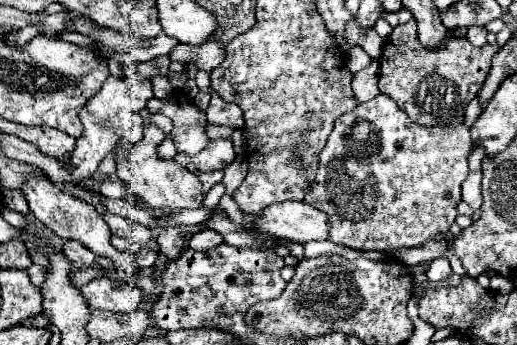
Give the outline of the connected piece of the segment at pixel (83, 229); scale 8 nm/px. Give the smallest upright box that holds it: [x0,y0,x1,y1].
[20,177,158,295]

